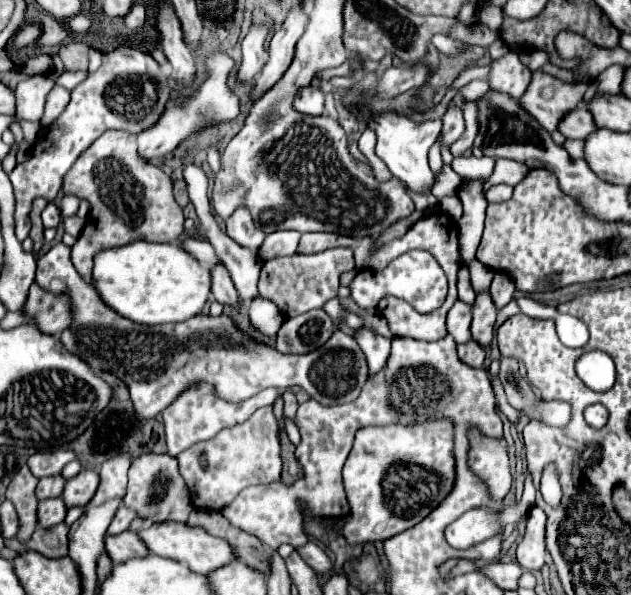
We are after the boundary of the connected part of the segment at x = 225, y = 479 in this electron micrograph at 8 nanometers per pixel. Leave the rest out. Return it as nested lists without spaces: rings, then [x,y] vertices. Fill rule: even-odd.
[[[272,406],[258,408],[246,422],[220,430],[216,438],[194,444],[176,456],[178,470],[190,490],[192,504],[206,510],[224,510],[244,488],[254,484],[270,484],[280,480],[282,458],[278,440],[278,422]],[[200,456],[206,456],[206,466],[200,464]]]

